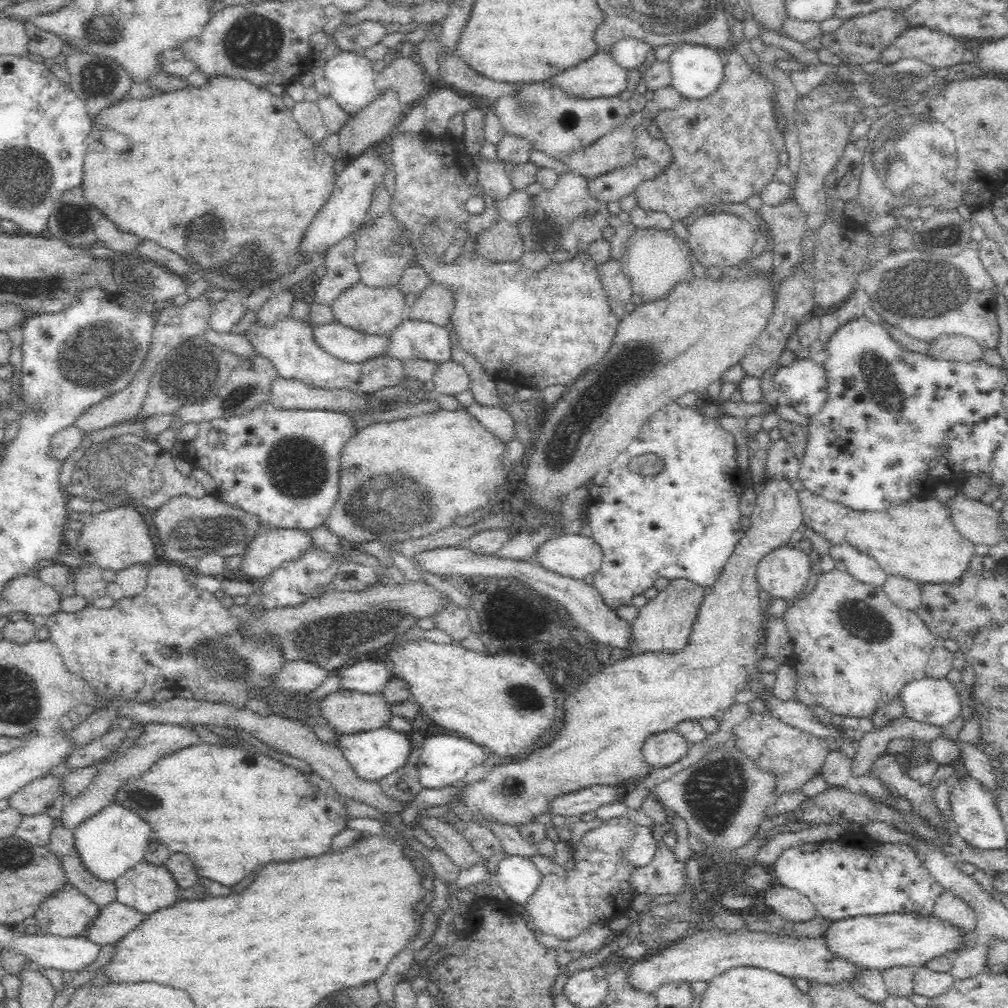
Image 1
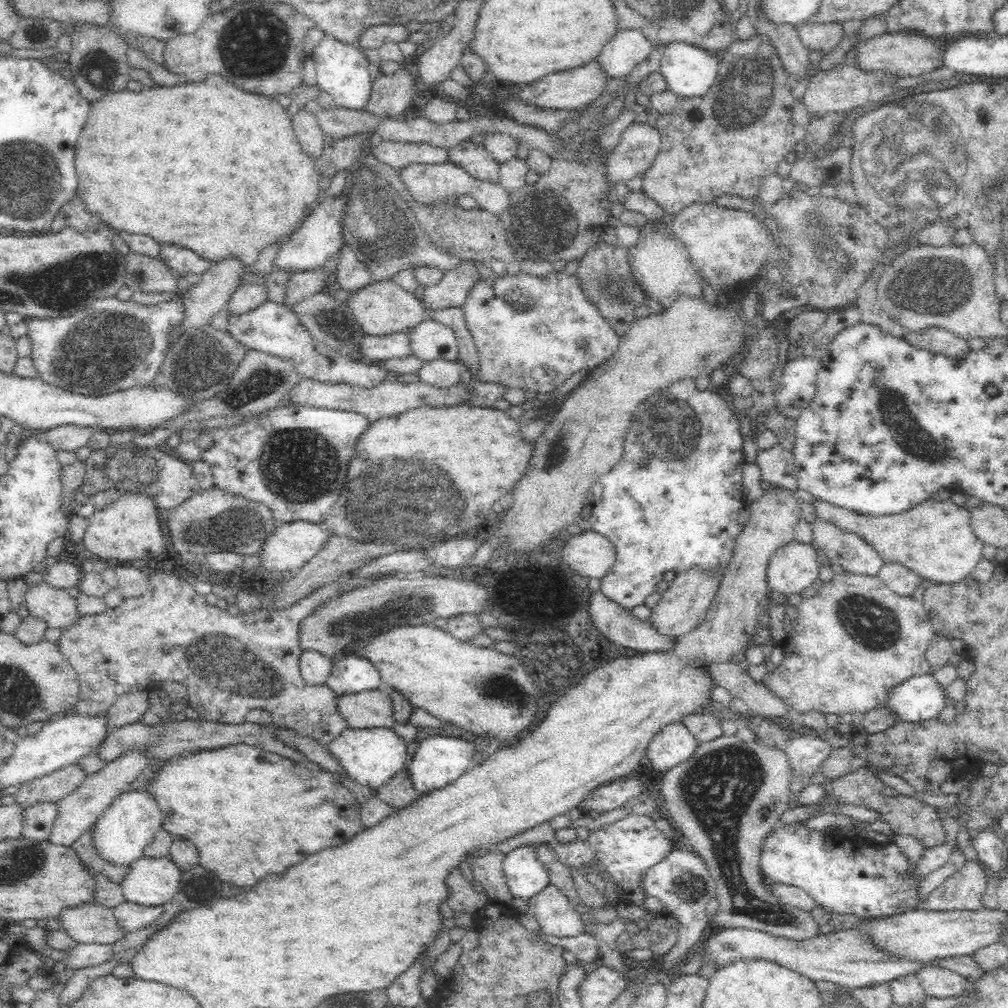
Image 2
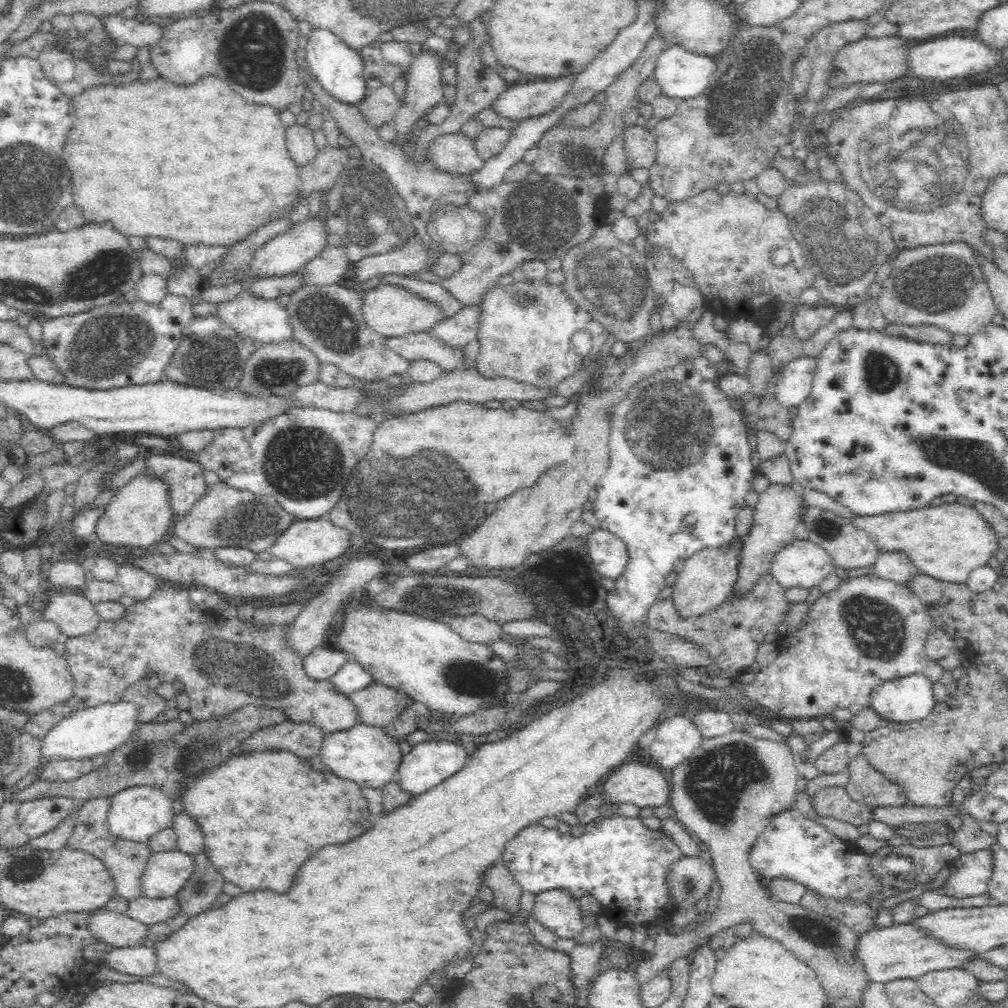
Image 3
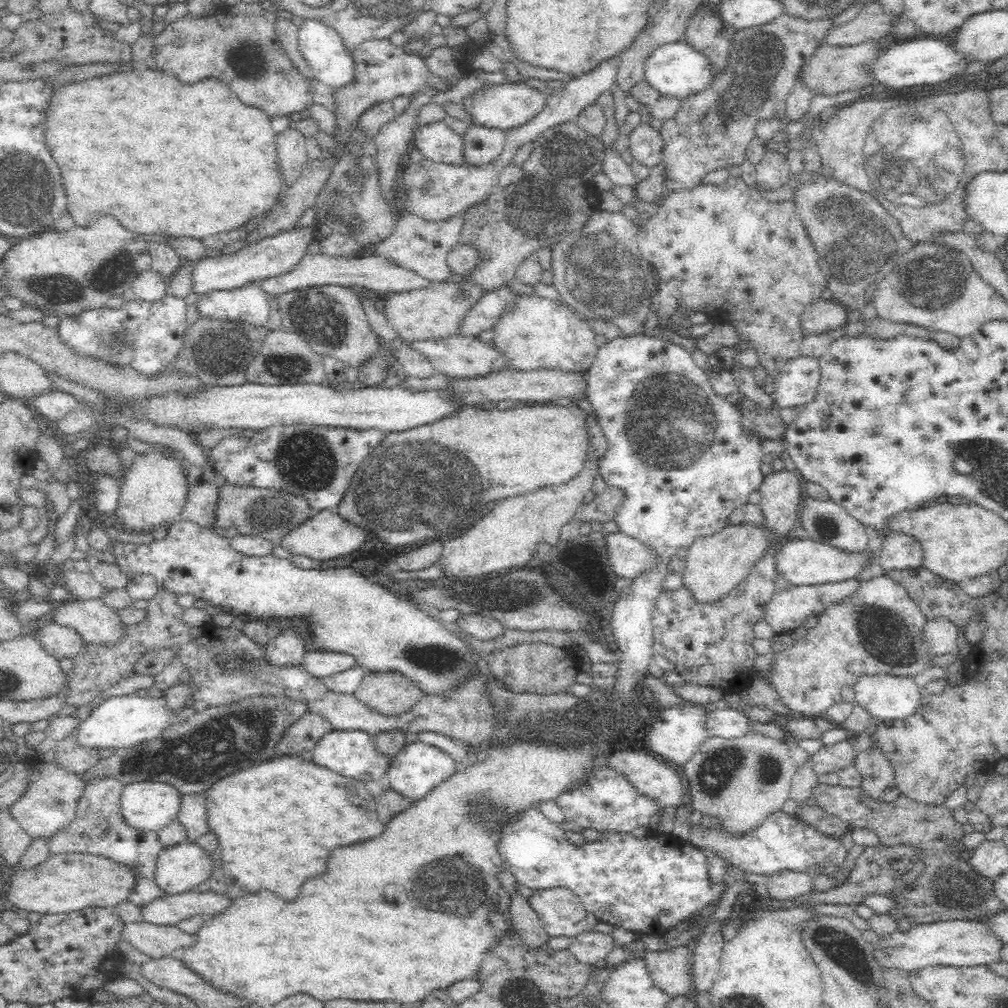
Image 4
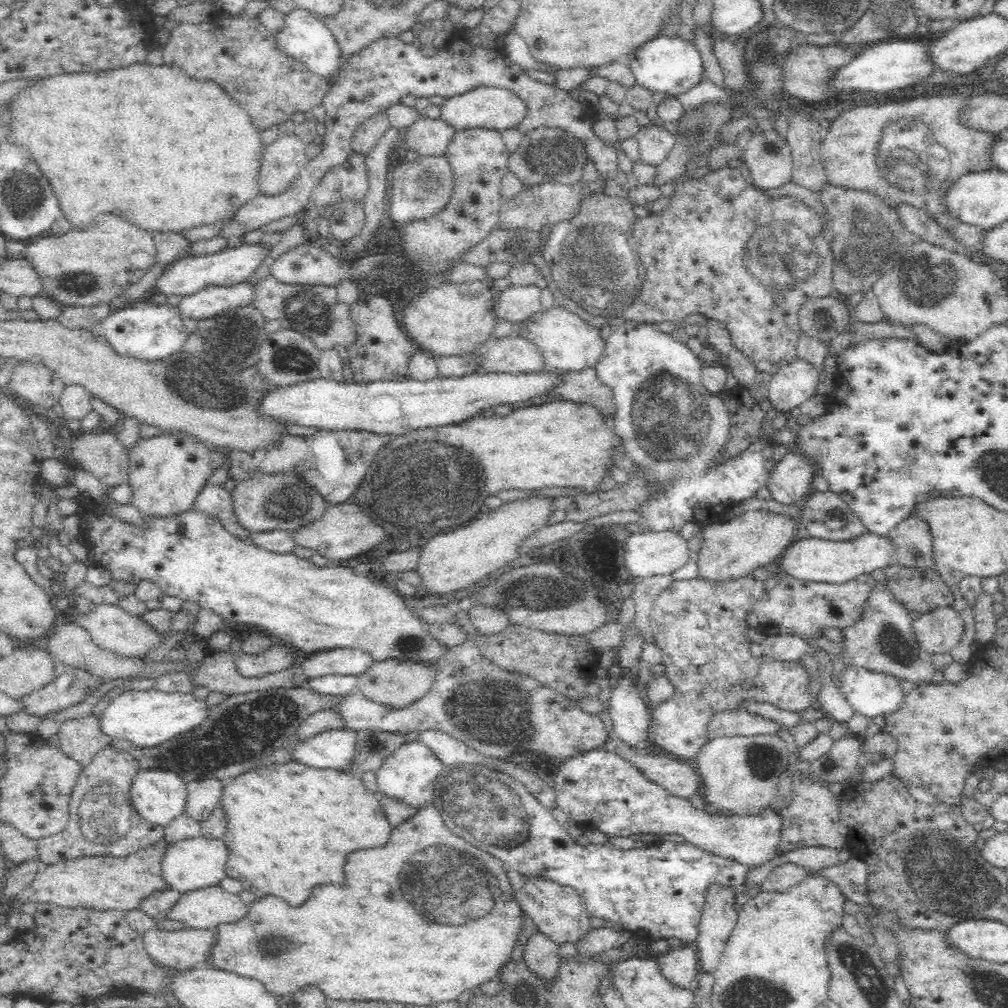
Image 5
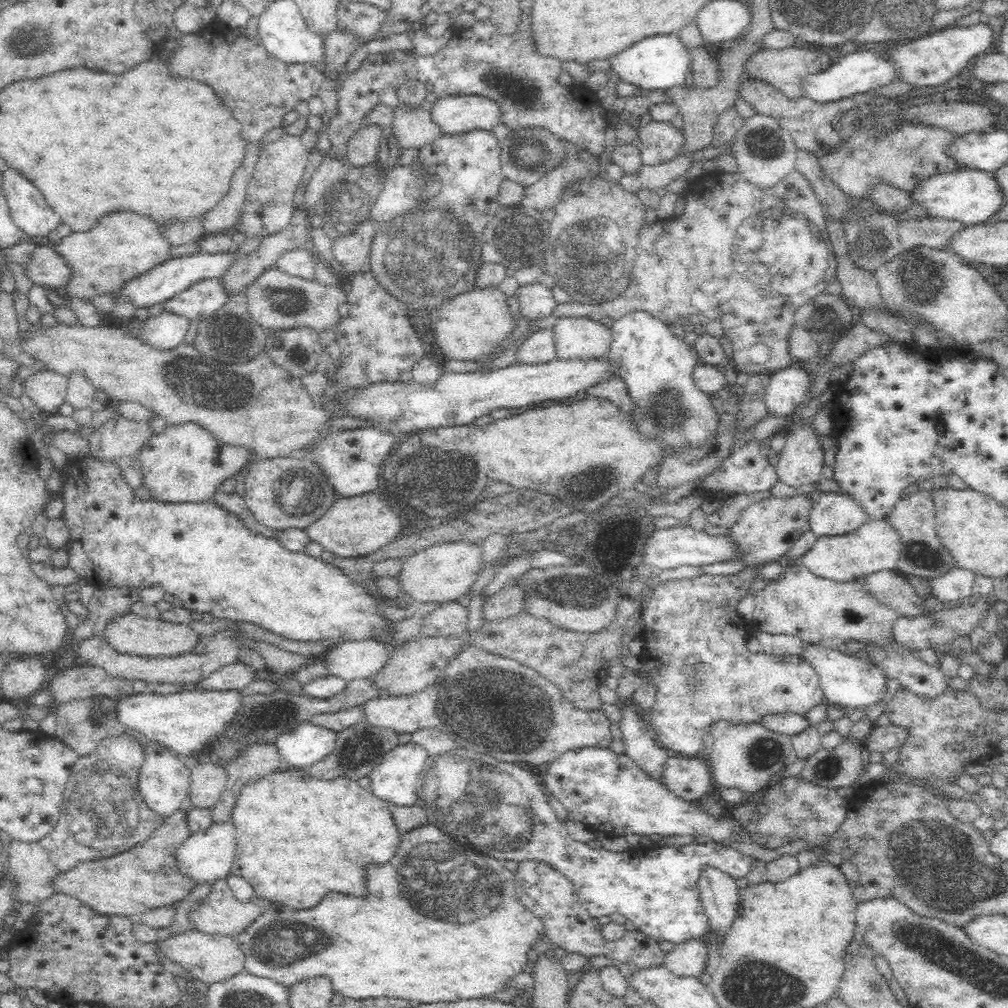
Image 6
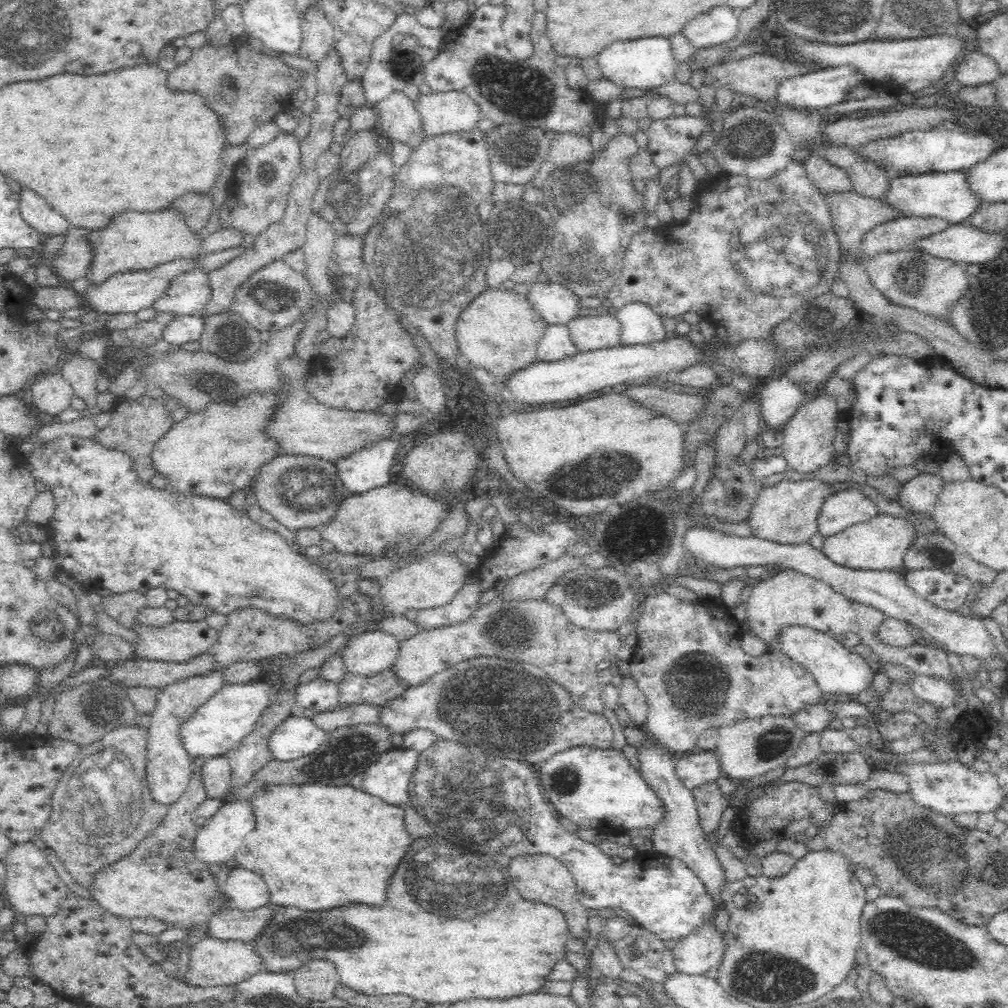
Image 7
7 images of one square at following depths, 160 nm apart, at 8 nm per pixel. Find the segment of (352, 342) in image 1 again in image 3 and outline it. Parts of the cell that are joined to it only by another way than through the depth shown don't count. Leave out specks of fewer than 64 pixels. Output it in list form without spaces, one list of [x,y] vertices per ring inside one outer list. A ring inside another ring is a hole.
[[[428,331],[400,337],[386,337],[386,343],[408,361],[429,360],[444,373],[464,370],[466,350],[444,339],[430,335]]]

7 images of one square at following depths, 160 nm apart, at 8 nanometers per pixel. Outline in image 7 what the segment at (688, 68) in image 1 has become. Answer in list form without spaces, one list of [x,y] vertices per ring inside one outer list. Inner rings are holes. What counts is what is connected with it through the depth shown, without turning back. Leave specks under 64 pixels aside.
[[[662,36],[642,37],[636,40],[623,40],[606,45],[596,56],[602,76],[611,80],[616,87],[651,90],[674,78],[678,65],[671,51],[668,38]]]

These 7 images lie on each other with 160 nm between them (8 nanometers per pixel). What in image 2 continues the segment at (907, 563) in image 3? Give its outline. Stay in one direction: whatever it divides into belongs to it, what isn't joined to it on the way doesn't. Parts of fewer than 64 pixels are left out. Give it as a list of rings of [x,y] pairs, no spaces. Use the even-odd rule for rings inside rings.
[[[884,562],[877,576],[899,596],[913,596],[921,577],[900,562]]]

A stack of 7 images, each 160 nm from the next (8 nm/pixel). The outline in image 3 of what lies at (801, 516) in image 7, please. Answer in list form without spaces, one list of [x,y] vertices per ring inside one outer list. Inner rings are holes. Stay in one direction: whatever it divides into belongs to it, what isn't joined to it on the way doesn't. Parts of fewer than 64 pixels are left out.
[[[738,538],[717,547],[705,546],[684,561],[684,567],[678,573],[671,594],[683,618],[700,616],[716,608],[734,594],[741,572],[742,548],[744,542]]]

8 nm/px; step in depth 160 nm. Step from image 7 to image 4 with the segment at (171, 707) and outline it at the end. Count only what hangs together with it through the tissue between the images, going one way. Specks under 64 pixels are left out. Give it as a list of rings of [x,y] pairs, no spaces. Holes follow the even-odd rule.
[[[295,628],[282,629],[280,634],[263,646],[263,661],[268,666],[294,667],[301,664],[306,654],[305,642],[302,641]],[[143,780],[126,784],[120,804],[131,827],[157,831],[177,820],[182,797],[173,784]]]

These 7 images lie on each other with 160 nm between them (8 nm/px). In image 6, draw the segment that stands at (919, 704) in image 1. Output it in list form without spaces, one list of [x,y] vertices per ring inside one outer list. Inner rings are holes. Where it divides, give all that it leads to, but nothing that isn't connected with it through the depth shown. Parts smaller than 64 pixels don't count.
[[[802,641],[799,657],[814,667],[819,676],[820,685],[822,685],[824,699],[829,705],[844,710],[858,708],[858,706],[869,708],[880,700],[887,701],[890,696],[886,691],[888,678],[882,669],[868,660],[856,658],[849,650],[840,652],[839,648],[827,648],[814,642]]]

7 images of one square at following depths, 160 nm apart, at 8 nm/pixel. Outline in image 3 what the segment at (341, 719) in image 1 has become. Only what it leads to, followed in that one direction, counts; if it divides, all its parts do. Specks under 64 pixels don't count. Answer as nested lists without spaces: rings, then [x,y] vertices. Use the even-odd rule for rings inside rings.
[[[374,680],[348,697],[356,705],[362,724],[380,728],[392,725],[406,708],[417,706],[404,691]]]

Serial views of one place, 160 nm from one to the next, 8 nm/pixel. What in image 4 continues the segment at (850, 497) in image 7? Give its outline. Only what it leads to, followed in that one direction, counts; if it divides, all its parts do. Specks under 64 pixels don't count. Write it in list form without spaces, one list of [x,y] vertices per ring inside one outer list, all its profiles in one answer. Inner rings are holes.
[[[804,496],[801,501],[798,524],[812,540],[850,551],[861,551],[868,544],[866,528],[832,498],[816,500]]]

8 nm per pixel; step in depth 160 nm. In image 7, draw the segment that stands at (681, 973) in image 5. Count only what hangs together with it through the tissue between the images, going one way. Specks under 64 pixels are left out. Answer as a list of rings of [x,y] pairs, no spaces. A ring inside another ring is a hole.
[[[714,916],[694,928],[689,935],[676,940],[671,948],[678,972],[704,975],[708,970],[720,968],[726,946],[726,934],[714,924]]]

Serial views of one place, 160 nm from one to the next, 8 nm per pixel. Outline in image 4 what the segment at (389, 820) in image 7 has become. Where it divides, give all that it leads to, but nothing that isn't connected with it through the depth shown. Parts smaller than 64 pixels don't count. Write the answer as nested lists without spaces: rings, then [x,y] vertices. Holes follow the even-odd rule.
[[[282,755],[257,764],[252,770],[244,770],[232,776],[222,778],[215,782],[206,791],[206,808],[208,815],[208,826],[220,836],[219,843],[222,844],[222,874],[229,885],[236,884],[238,888],[246,892],[258,892],[258,890],[270,890],[282,900],[296,900],[302,884],[310,878],[320,878],[328,872],[328,858],[336,846],[350,846],[358,842],[372,840],[384,832],[385,824],[379,819],[377,811],[377,799],[374,798],[365,787],[365,783],[355,778],[342,776],[340,773],[326,767],[319,767],[315,762],[307,761],[299,755]]]

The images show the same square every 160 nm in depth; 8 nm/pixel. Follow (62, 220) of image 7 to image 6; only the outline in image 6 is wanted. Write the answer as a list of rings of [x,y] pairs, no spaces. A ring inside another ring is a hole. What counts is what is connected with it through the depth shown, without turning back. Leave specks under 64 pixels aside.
[[[3,172],[6,200],[15,224],[29,237],[47,236],[60,224],[60,217],[46,202],[46,199],[20,173]]]

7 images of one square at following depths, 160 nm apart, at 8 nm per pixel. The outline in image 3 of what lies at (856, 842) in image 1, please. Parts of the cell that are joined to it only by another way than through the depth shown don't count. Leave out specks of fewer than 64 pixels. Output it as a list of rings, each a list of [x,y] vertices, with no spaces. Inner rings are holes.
[[[795,808],[774,815],[749,849],[748,863],[764,882],[776,877],[796,880],[806,885],[808,889],[838,900],[854,899],[868,903],[874,896],[881,896],[882,888],[879,888],[877,878],[869,874],[869,868],[866,866],[866,855],[857,849],[855,843],[839,839],[825,826],[814,820],[808,820]]]

